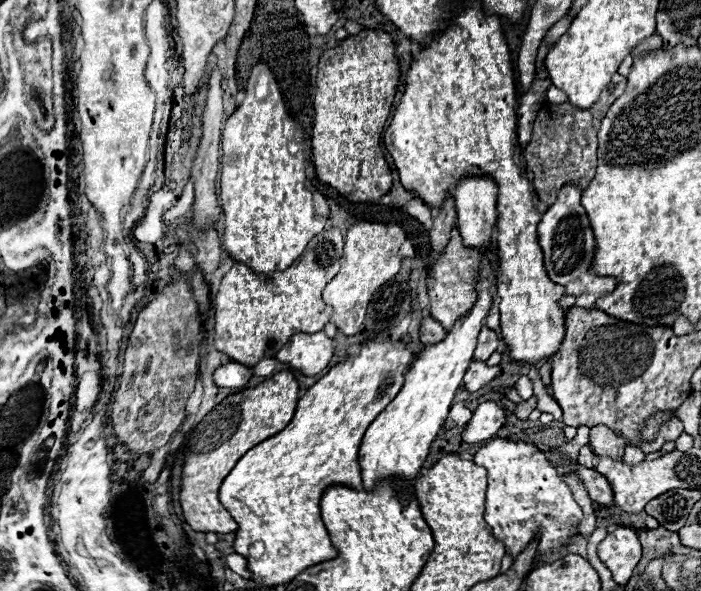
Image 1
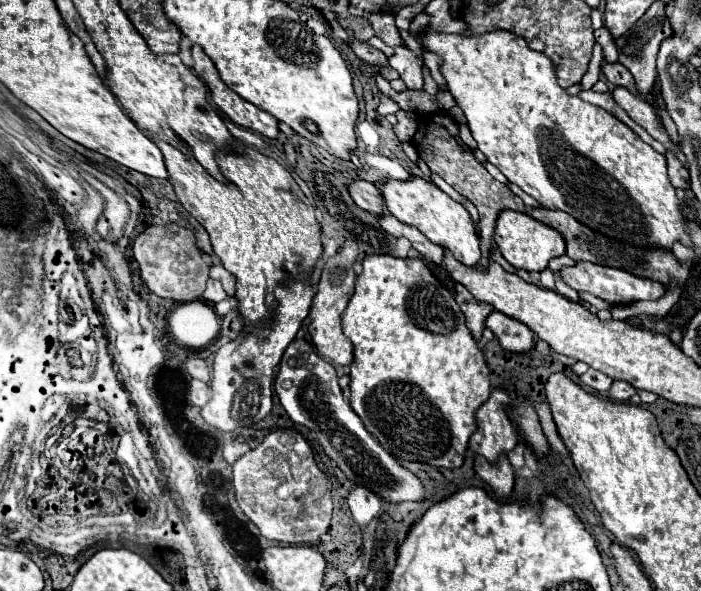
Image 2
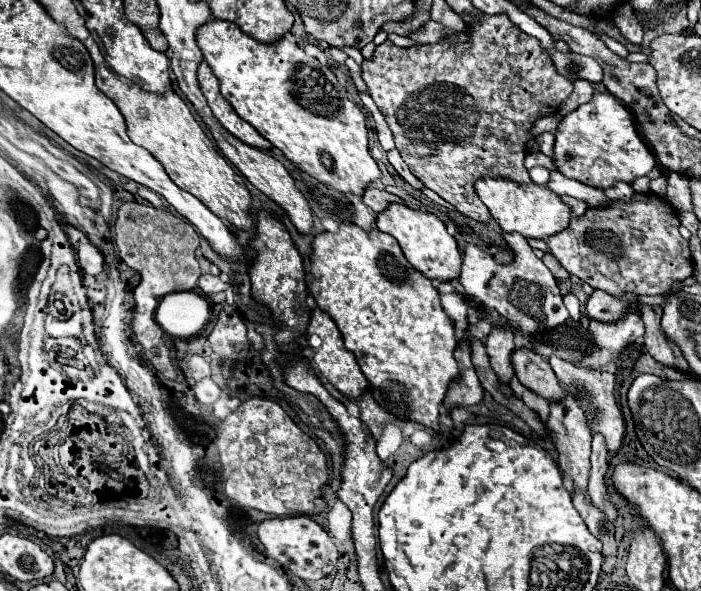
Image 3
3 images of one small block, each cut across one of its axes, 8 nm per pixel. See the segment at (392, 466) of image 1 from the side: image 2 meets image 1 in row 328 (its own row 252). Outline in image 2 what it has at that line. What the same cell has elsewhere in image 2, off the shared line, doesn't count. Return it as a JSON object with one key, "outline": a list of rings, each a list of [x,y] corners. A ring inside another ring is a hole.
{"outline":[[[410,178],[406,182],[400,180],[388,180],[384,186],[384,202],[388,212],[398,218],[404,224],[416,226],[430,242],[450,250],[454,254],[454,258],[458,262],[462,262],[464,266],[478,266],[480,262],[480,240],[478,234],[472,226],[470,214],[466,212],[466,208],[458,202],[454,202],[448,194],[444,194],[438,186],[434,186],[428,180],[422,178]]]}

